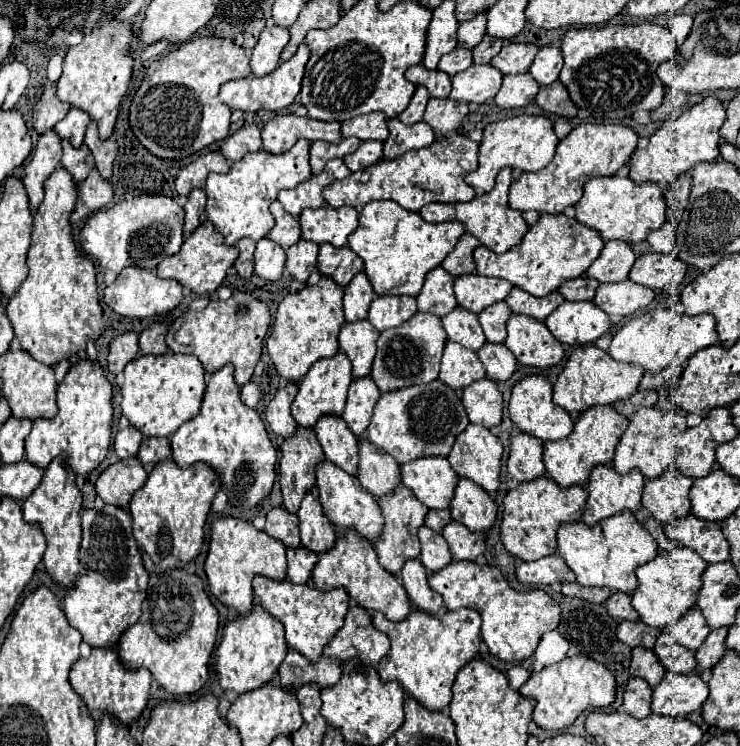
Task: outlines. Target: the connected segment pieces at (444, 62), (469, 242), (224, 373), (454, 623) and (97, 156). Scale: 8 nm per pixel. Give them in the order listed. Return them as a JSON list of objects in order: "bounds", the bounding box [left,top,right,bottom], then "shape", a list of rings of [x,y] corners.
[{"bounds":[438,47,472,77],"shape":[[[456,47],[454,51],[450,51],[448,55],[444,55],[438,63],[438,69],[448,73],[450,77],[454,77],[456,73],[468,69],[472,65],[472,51],[470,49],[462,49],[462,47]]]},{"bounds":[442,233,480,277],"shape":[[[464,233],[454,251],[444,259],[442,267],[452,275],[452,277],[458,277],[458,275],[470,275],[470,273],[476,273],[476,263],[474,263],[474,257],[472,257],[472,251],[480,245],[480,241],[476,237],[470,237],[468,233]]]},{"bounds":[172,365,276,511],"shape":[[[224,365],[222,371],[212,373],[208,385],[206,385],[206,397],[202,399],[202,409],[200,413],[190,419],[188,423],[184,423],[172,437],[172,459],[178,467],[190,467],[198,461],[208,463],[220,477],[224,493],[228,495],[228,503],[234,507],[246,507],[242,511],[248,511],[252,507],[256,507],[264,497],[270,495],[274,479],[276,479],[276,449],[270,441],[270,435],[262,423],[262,419],[258,417],[256,411],[252,411],[250,407],[246,407],[240,399],[240,389],[234,383],[234,367],[232,365]]]},{"bounds":[372,609,482,711],"shape":[[[414,609],[404,621],[386,621],[382,613],[372,613],[372,623],[390,639],[388,655],[376,665],[382,681],[398,681],[422,707],[442,711],[452,701],[452,685],[456,673],[478,655],[482,643],[480,617],[474,609],[446,611],[438,617],[426,617]]]},{"bounds":[84,121,118,179],"shape":[[[90,121],[88,129],[86,129],[86,137],[84,137],[84,145],[90,149],[90,153],[94,155],[94,163],[96,169],[100,171],[102,179],[110,179],[112,175],[112,165],[114,165],[114,157],[118,153],[118,147],[114,143],[114,139],[106,139],[100,141],[98,137],[98,127],[94,125],[94,121]]]}]

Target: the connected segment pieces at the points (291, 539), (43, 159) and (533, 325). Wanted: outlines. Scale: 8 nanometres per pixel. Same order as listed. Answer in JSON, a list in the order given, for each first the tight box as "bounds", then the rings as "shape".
[{"bounds":[266,507,300,547],"shape":[[[282,507],[270,509],[266,515],[266,529],[270,537],[282,541],[286,547],[298,547],[300,545],[300,533],[298,533],[298,517],[288,513]]]},{"bounds":[22,131,62,213],"shape":[[[54,131],[44,133],[38,139],[38,145],[36,145],[36,151],[34,151],[32,159],[24,167],[24,179],[22,179],[22,183],[26,187],[26,193],[28,193],[32,213],[42,203],[42,199],[44,199],[44,181],[60,167],[58,165],[60,157],[62,157],[62,145],[58,141],[58,135]]]},{"bounds":[504,315,564,369],"shape":[[[512,315],[508,321],[508,337],[504,345],[524,367],[548,369],[558,365],[564,357],[562,345],[554,341],[546,325],[534,321],[532,317]]]}]

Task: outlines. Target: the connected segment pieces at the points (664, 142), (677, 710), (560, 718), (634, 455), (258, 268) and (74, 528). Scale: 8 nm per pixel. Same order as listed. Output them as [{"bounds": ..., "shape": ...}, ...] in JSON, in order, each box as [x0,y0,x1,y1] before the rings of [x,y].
[{"bounds":[630,97,724,187],"shape":[[[706,97],[696,103],[688,111],[684,111],[678,119],[668,121],[674,123],[670,129],[662,131],[658,137],[650,137],[646,149],[636,151],[630,159],[630,179],[634,183],[658,183],[662,187],[672,185],[678,175],[690,171],[696,163],[714,163],[718,159],[718,143],[720,143],[720,127],[724,123],[724,105],[716,97]]]},{"bounds":[652,673,708,717],"shape":[[[666,673],[652,693],[652,713],[684,717],[702,707],[708,699],[708,685],[696,673]]]},{"bounds":[520,655,616,729],"shape":[[[574,655],[570,659],[562,659],[550,667],[544,667],[540,673],[534,673],[520,689],[522,697],[536,699],[534,721],[542,729],[566,729],[576,717],[586,709],[604,709],[614,703],[616,695],[616,679],[614,675],[594,659],[586,655]]]},{"bounds":[612,407,686,479],"shape":[[[656,407],[638,409],[634,413],[634,417],[630,419],[630,425],[624,431],[624,435],[616,447],[616,457],[614,457],[612,467],[620,475],[626,475],[632,469],[638,469],[646,479],[658,477],[664,469],[668,469],[674,463],[674,459],[676,459],[676,445],[674,443],[676,441],[672,437],[680,435],[682,431],[686,431],[684,415],[672,415],[672,413],[666,413]]]},{"bounds":[254,237,286,281],"shape":[[[268,237],[258,241],[256,253],[254,253],[254,273],[260,279],[280,281],[284,273],[284,261],[286,261],[286,255],[280,245],[274,245],[274,241],[270,241]]]},{"bounds":[22,459,84,589],"shape":[[[54,459],[38,485],[38,489],[22,503],[22,513],[26,523],[38,523],[46,537],[46,553],[44,553],[44,567],[52,581],[64,589],[70,589],[74,581],[84,575],[84,567],[78,561],[78,547],[80,547],[80,511],[82,511],[82,493],[74,483],[76,475],[68,469],[60,459]]]}]

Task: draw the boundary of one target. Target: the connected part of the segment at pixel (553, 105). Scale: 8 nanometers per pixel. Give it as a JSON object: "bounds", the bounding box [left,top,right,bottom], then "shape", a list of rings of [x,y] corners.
{"bounds":[536,81,578,117],"shape":[[[554,81],[554,85],[542,87],[540,93],[536,95],[536,103],[540,109],[546,113],[558,115],[558,117],[576,117],[578,107],[570,101],[566,87],[560,81]]]}

